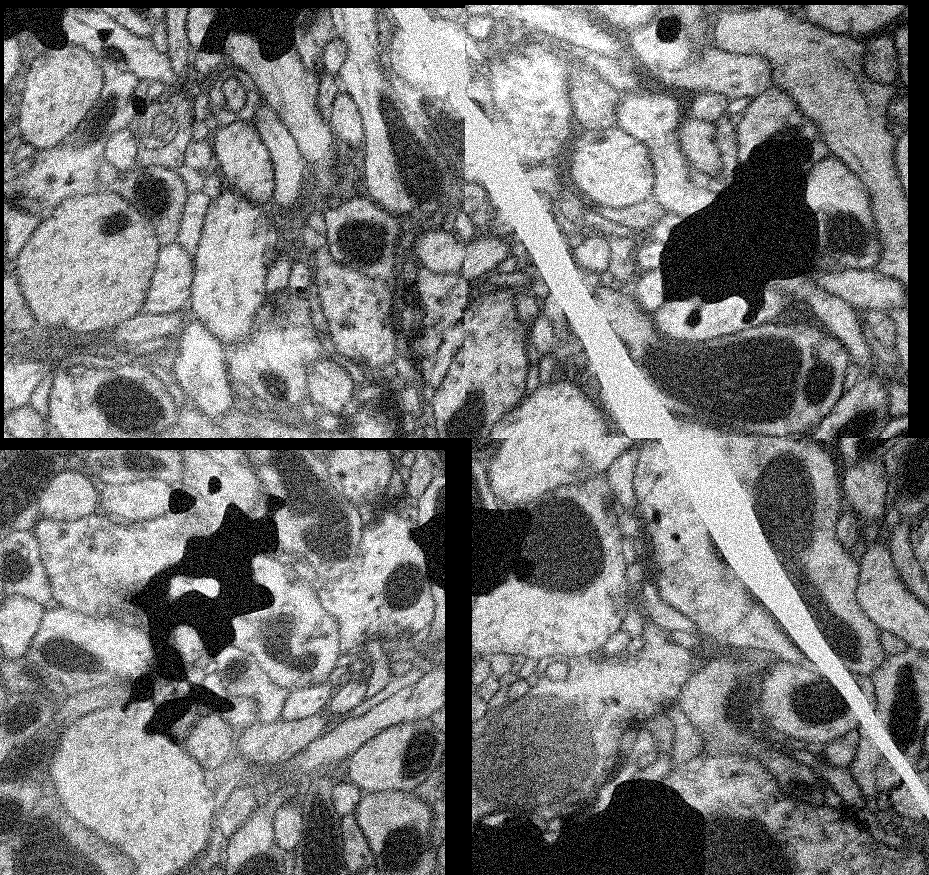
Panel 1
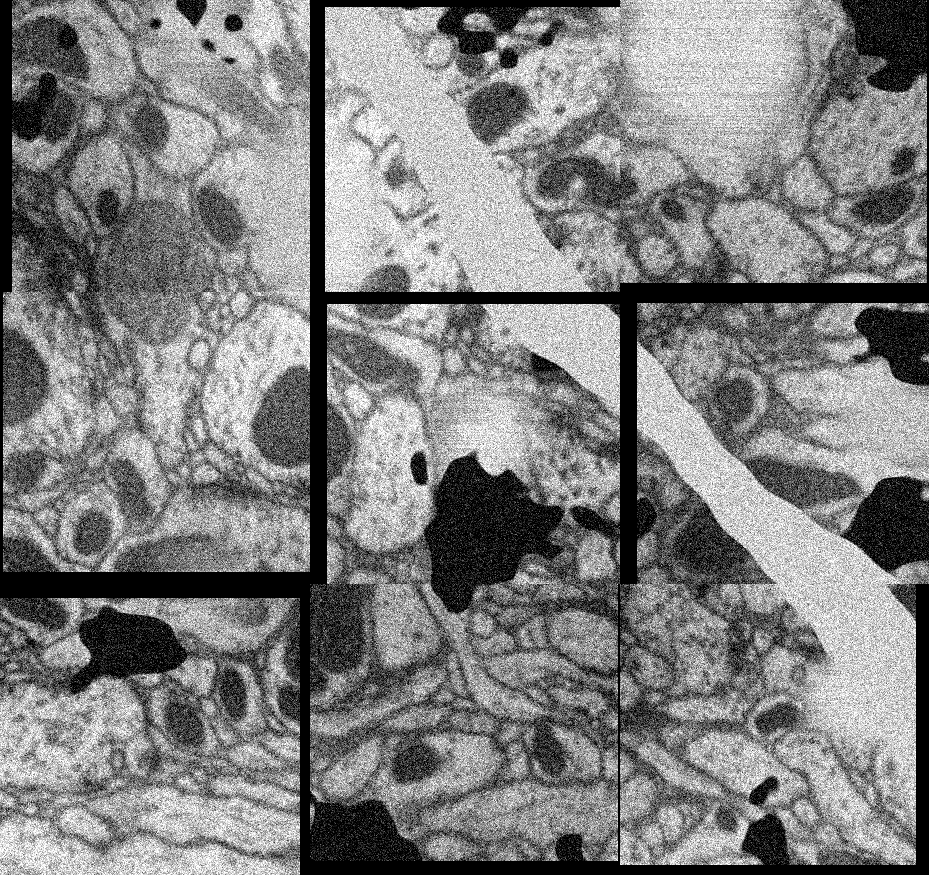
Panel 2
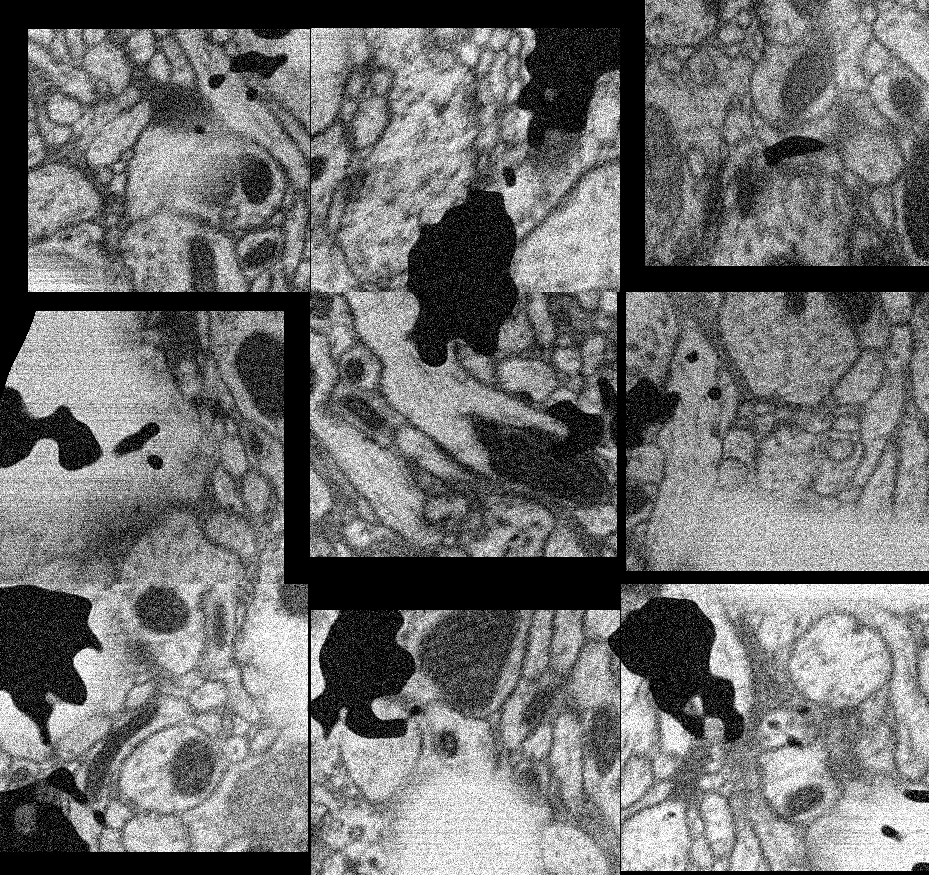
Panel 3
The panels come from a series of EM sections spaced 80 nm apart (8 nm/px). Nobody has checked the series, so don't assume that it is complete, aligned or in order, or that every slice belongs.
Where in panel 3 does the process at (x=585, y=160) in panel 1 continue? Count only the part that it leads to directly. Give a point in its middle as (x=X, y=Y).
(x=654, y=848)

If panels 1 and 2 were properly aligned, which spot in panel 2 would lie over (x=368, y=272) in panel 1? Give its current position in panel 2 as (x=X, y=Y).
(x=708, y=384)

